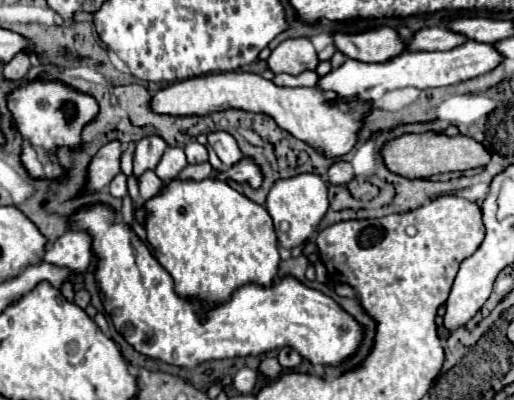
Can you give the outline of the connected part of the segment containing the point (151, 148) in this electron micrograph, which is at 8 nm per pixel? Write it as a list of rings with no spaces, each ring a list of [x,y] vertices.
[[[148,135],[142,137],[136,145],[136,155],[134,155],[134,175],[140,177],[146,169],[154,169],[166,149],[166,141],[160,135]]]

